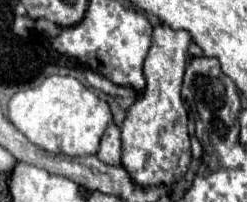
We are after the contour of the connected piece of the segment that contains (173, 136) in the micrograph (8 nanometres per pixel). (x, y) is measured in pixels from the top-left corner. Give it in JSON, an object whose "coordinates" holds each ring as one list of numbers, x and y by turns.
{"coordinates":[[167,24,153,28,151,50,145,58,145,94,129,108,121,128,123,140,123,168,135,184,175,184,181,180,191,162,191,142,188,132,188,111,181,100,181,80,187,60,191,34,173,30]]}

